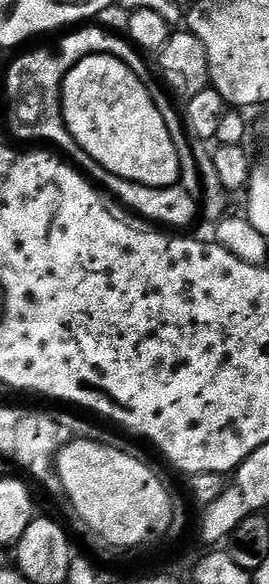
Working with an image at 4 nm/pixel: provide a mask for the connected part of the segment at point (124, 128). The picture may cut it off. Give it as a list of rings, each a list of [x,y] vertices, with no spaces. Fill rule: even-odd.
[[[111,54],[89,56],[68,72],[63,81],[63,119],[73,140],[77,140],[77,144],[81,144],[81,148],[89,152],[93,160],[97,160],[97,164],[101,164],[118,178],[153,188],[174,186],[180,181],[175,136],[172,127],[165,124],[165,116],[159,103],[155,101],[155,95],[150,94],[139,75]]]

